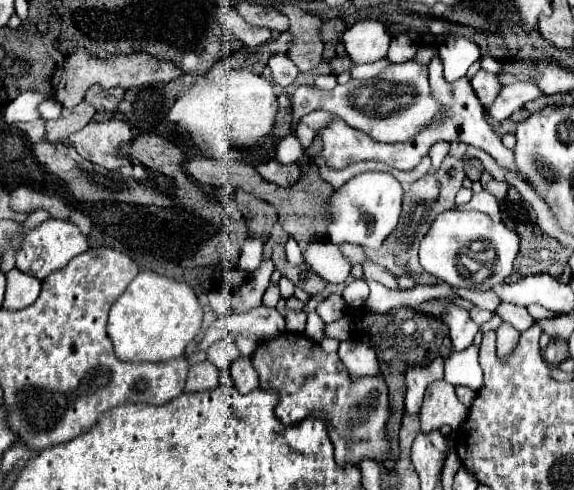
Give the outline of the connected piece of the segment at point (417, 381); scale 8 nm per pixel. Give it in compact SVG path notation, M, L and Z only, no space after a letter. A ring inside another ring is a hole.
M434 359L430 365L426 367L410 367L406 371L406 387L408 387L408 413L418 413L420 405L422 405L422 397L426 387L444 377L444 359Z

